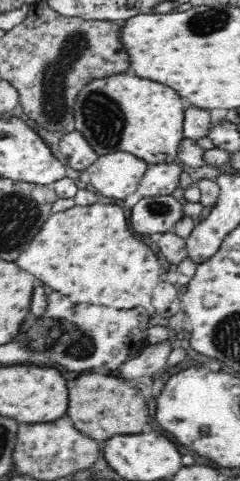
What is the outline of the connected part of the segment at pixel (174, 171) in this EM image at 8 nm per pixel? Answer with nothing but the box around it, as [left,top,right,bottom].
[137,164,183,197]

